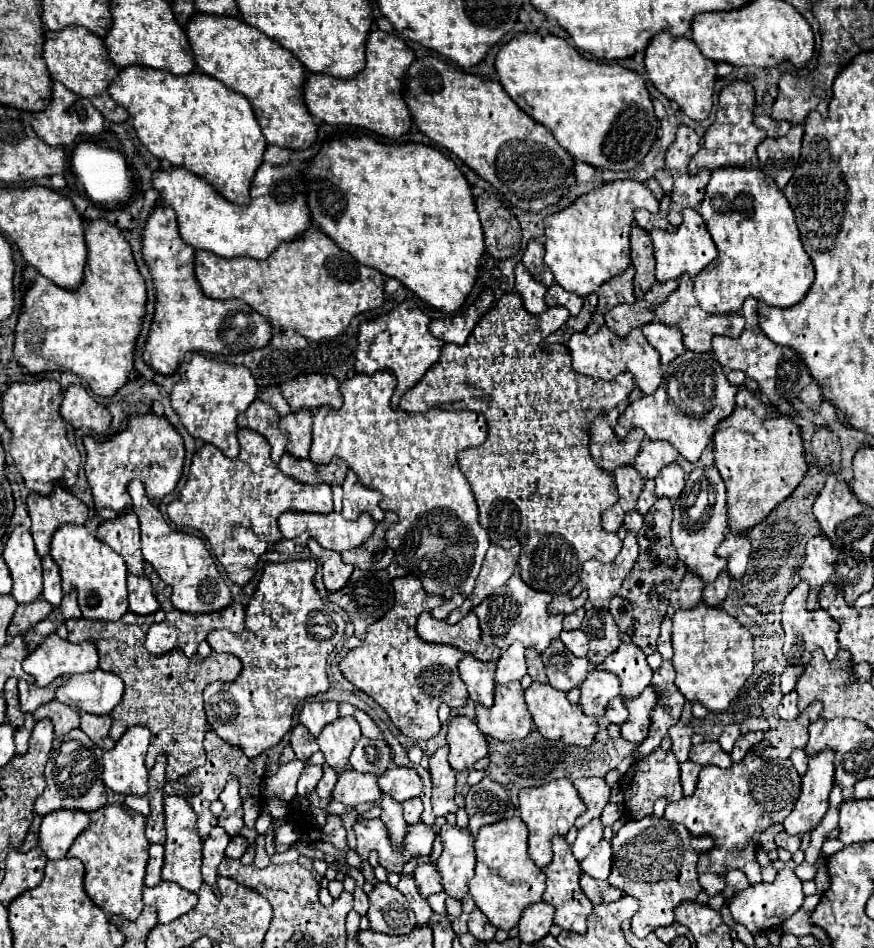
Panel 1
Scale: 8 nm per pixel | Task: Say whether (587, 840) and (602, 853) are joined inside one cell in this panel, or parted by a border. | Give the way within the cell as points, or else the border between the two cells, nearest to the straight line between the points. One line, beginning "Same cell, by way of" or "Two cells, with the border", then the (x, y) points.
Two cells, with the border (579, 862), (585, 859), (592, 852), (592, 849), (603, 840)

